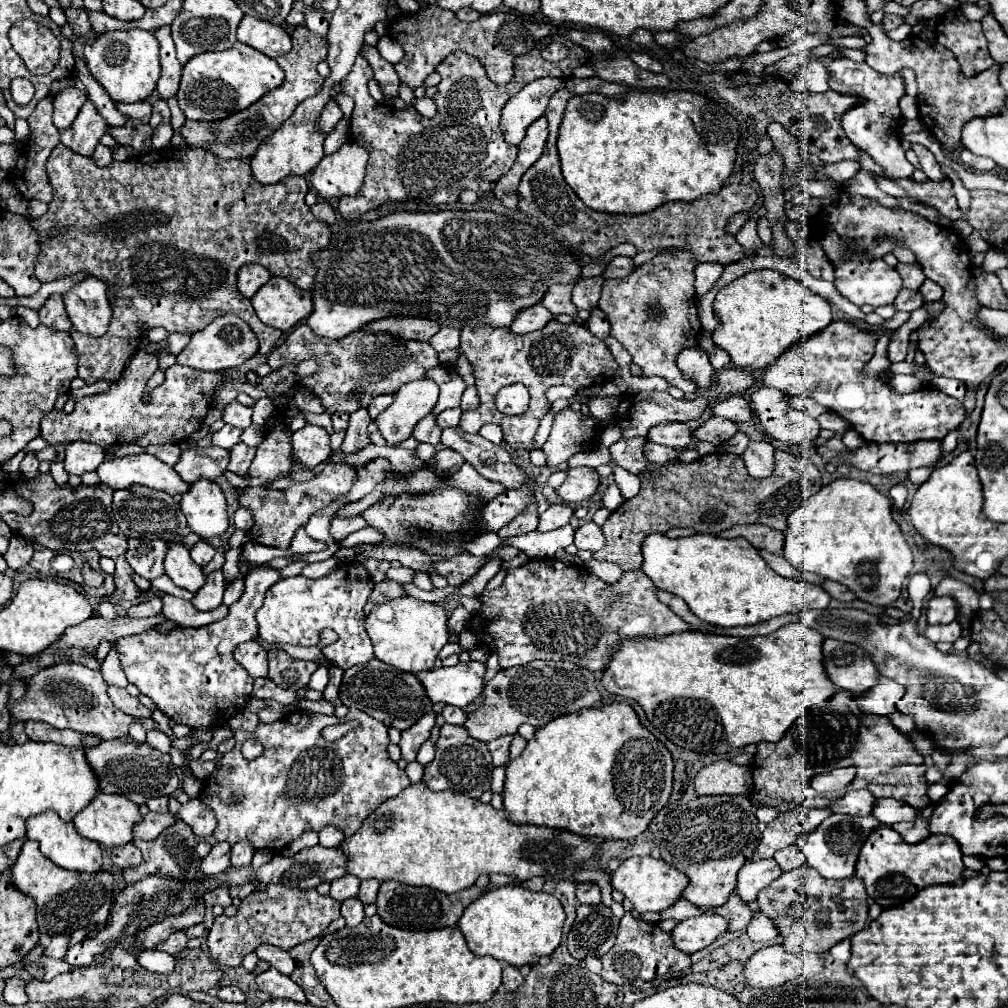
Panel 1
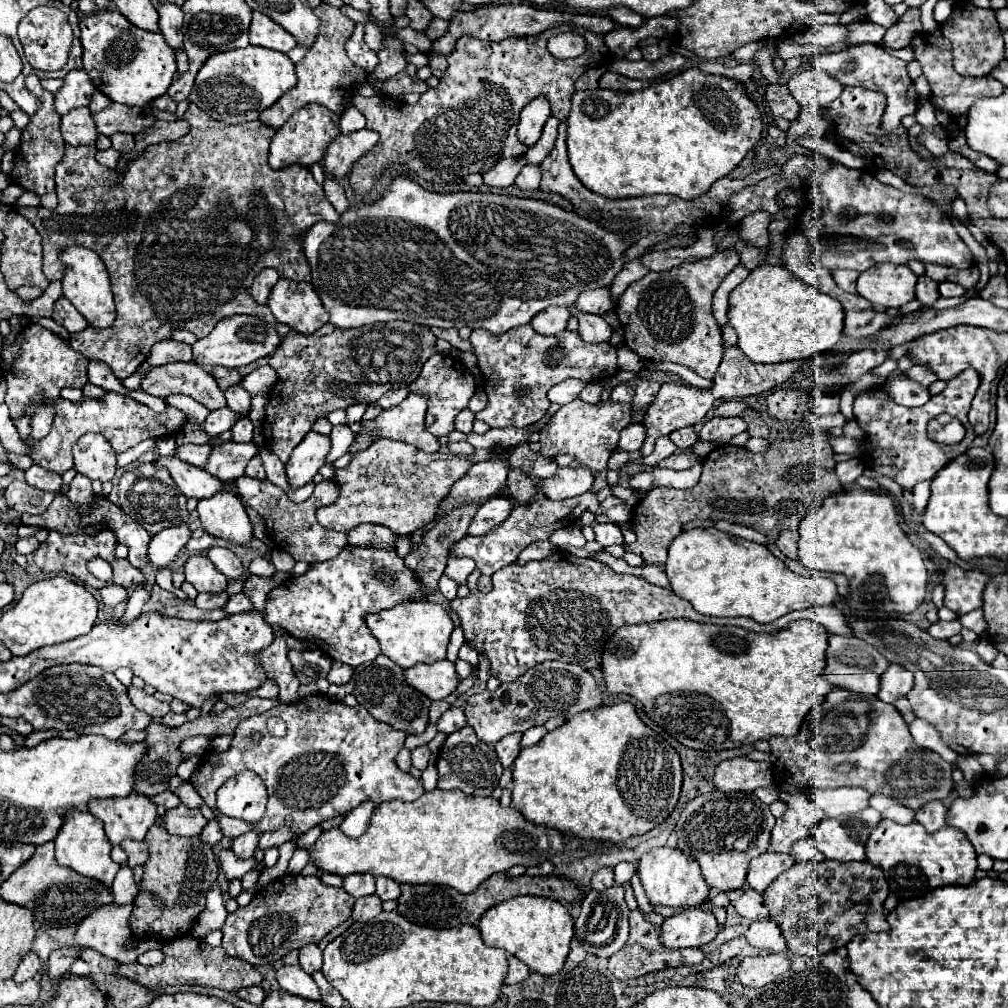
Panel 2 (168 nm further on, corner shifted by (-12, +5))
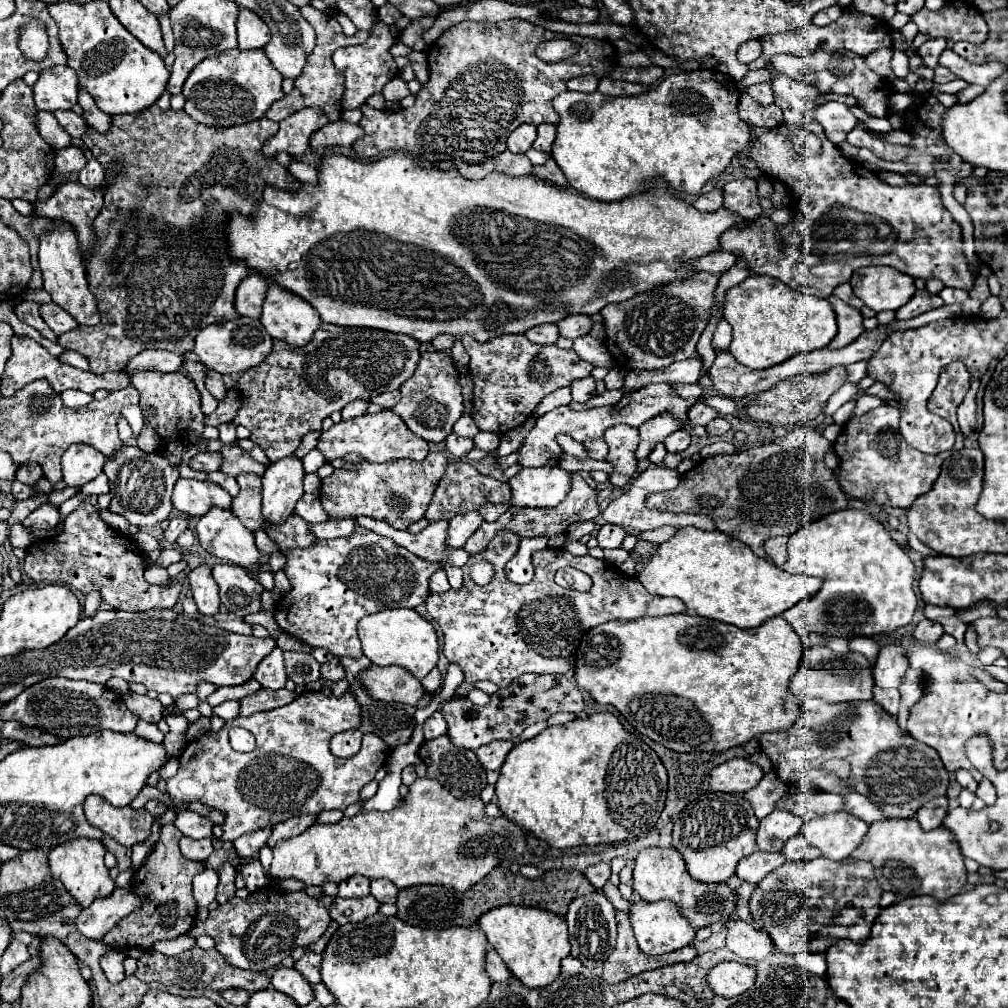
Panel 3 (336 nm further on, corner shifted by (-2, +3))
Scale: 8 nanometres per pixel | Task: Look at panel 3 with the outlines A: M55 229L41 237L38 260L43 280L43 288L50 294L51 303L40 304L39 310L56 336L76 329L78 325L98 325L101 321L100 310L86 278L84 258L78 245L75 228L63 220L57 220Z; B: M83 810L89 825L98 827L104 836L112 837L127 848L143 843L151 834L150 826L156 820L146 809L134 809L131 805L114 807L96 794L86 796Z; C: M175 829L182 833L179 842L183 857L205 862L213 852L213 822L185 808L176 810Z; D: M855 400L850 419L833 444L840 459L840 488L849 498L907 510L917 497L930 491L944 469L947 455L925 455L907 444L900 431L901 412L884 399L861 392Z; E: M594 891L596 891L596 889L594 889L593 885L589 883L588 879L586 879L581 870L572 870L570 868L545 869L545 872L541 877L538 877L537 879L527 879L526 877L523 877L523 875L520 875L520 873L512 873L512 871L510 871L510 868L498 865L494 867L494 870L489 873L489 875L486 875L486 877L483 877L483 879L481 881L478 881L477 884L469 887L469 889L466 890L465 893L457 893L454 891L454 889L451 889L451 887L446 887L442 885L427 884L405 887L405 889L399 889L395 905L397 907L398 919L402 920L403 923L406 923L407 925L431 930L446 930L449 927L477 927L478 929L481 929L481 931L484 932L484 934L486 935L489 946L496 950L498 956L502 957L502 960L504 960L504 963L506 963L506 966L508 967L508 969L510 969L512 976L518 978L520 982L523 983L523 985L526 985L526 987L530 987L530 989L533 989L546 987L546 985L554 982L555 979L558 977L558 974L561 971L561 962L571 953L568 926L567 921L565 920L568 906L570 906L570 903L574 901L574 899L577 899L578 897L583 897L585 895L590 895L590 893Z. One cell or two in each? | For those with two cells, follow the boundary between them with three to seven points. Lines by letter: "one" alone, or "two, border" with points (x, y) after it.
A: two, border (51, 302), (59, 304), (79, 324)
B: one
C: two, border (182, 836), (192, 838), (212, 837)
D: two, border (886, 404), (868, 410), (851, 416)
E: two, border (564, 918), (550, 910), (509, 903), (490, 908), (476, 921), (476, 926)

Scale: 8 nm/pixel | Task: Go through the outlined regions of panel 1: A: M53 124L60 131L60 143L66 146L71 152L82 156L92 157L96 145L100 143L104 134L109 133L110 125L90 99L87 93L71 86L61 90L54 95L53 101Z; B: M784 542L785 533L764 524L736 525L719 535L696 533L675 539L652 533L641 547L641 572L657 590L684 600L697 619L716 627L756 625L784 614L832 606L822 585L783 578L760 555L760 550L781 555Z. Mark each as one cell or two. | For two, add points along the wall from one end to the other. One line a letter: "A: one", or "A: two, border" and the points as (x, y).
A: two, border (87, 99), (81, 105), (73, 122), (60, 131)
B: two, border (718, 536), (724, 538), (743, 537), (759, 550)

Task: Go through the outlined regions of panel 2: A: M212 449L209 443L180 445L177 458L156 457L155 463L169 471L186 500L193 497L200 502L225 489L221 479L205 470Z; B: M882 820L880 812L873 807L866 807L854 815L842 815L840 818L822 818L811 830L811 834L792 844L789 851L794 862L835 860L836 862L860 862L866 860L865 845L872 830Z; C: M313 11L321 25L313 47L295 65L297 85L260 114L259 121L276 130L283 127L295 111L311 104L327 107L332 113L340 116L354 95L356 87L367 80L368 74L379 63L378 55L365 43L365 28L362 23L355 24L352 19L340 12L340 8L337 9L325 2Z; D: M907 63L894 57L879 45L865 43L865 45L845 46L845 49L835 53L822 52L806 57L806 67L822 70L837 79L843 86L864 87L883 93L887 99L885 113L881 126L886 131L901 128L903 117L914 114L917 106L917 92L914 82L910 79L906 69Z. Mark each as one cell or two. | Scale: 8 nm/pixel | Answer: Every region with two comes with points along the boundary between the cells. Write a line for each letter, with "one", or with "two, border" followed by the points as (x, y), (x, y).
A: two, border (176, 458), (190, 463), (204, 469)
B: two, border (811, 834), (815, 845), (825, 859)
C: two, border (355, 24), (344, 47), (347, 56), (367, 75)
D: one

